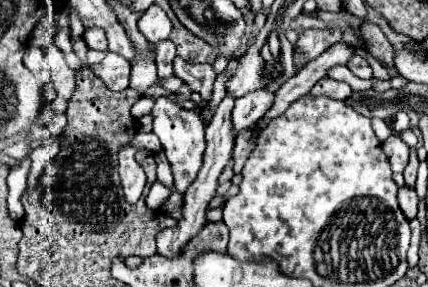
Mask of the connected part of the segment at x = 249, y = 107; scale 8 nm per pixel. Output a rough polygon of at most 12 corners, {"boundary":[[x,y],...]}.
{"boundary":[[247,93],[231,111],[233,137],[251,129],[273,103],[273,93]]}

